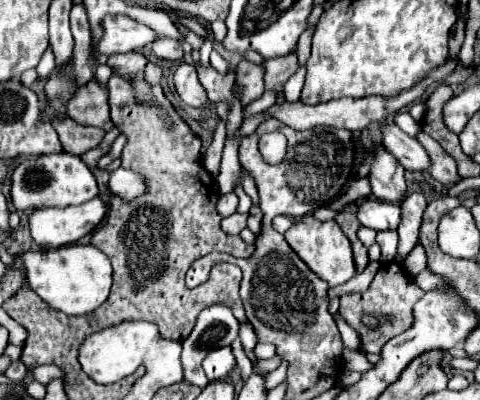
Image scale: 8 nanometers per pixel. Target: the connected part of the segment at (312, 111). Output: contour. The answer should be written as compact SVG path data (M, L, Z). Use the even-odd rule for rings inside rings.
M448 60L444 66L438 66L436 70L432 70L424 82L420 82L420 84L414 86L412 90L406 90L406 92L402 92L402 94L398 94L398 96L394 96L394 98L390 98L390 100L384 100L384 98L378 98L378 96L368 96L368 98L360 98L360 100L354 100L354 98L338 98L338 100L330 100L330 102L322 102L322 104L314 104L314 106L306 106L306 104L302 104L302 102L294 102L294 104L290 104L290 102L274 104L272 108L264 110L264 112L260 112L260 114L254 114L254 116L250 116L250 118L246 118L246 120L242 122L242 126L240 126L240 130L242 130L240 134L242 134L242 136L252 134L252 132L258 128L258 124L260 124L262 120L266 120L266 118L276 118L276 120L284 122L286 126L290 126L290 128L294 128L294 130L310 130L310 128L318 128L318 126L346 128L346 130L352 130L352 132L354 132L354 130L364 130L364 128L370 126L372 122L388 120L388 116L390 116L392 112L396 112L396 110L400 110L400 108L412 104L414 100L418 100L430 84L444 80L450 72L454 72L454 68L456 68L456 62L454 62L454 60Z

